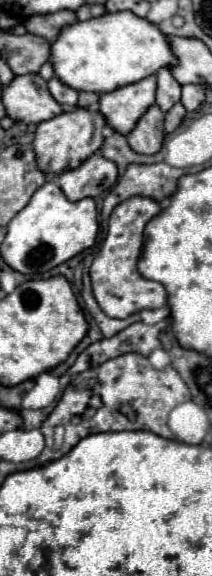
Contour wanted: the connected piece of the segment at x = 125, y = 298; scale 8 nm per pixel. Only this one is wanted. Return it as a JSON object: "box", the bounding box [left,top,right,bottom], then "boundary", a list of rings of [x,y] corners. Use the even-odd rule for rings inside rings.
{"box":[90,196,168,318],"boundary":[[[132,196],[118,204],[108,222],[108,236],[90,266],[92,290],[100,308],[114,318],[126,318],[146,308],[168,306],[168,294],[162,284],[144,278],[138,272],[138,258],[144,246],[144,228],[160,212],[160,204],[146,196]]]}

